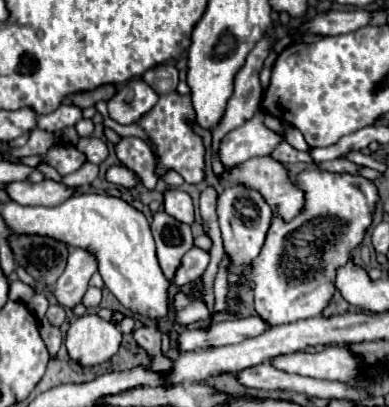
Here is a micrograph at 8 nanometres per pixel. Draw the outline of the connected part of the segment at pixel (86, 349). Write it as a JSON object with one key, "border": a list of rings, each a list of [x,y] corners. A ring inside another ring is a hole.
{"border":[[[99,315],[77,317],[65,333],[65,347],[81,367],[95,367],[109,361],[121,345],[121,331]]]}

